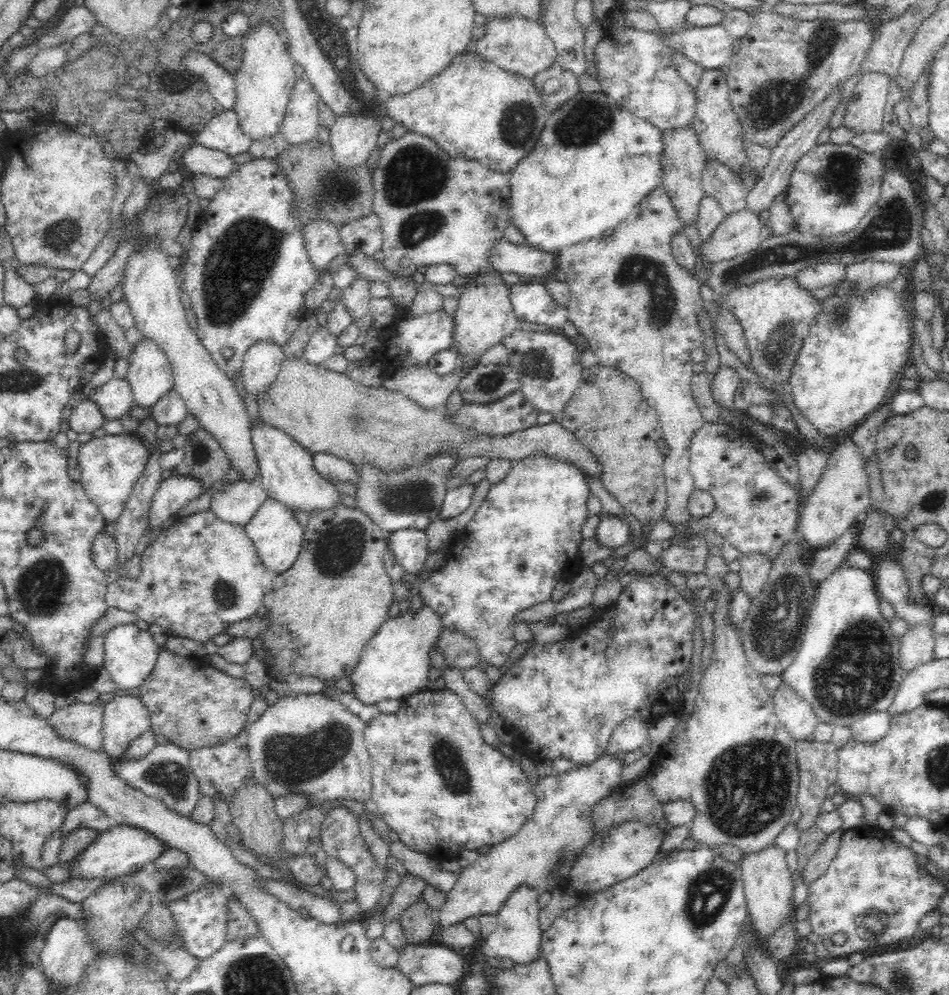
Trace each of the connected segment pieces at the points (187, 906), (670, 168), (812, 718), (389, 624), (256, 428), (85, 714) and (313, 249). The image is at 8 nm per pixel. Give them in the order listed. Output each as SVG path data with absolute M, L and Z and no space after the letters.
M204 886L196 888L194 892L174 900L166 902L172 913L177 931L183 938L182 948L194 957L204 960L209 956L218 953L218 950L226 944L226 919L228 892L222 887Z
M693 126L688 128L674 128L664 132L662 136L662 186L668 193L672 205L678 211L678 217L682 219L683 226L696 223L699 213L699 202L705 195L701 187L701 172L707 161L706 153L700 144L700 139Z
M782 681L773 692L773 703L780 723L788 729L796 742L812 740L817 725L817 716L812 705Z
M424 605L418 612L408 610L405 614L386 619L370 637L370 640L362 647L359 661L349 674L351 692L364 704L375 705L380 700L402 699L405 696L426 690L428 686L428 670L430 670L429 652L436 648L435 642L443 629L444 624L438 613Z
M262 422L252 425L251 439L261 467L259 482L268 498L279 500L293 511L302 510L306 514L318 509L329 509L340 503L340 493L332 482L314 469L313 455L288 433Z
M77 702L54 710L46 723L54 727L60 737L102 751L103 714L103 704Z
M316 218L310 224L302 228L305 249L318 271L326 270L326 267L338 254L344 254L344 245L339 237L339 227Z

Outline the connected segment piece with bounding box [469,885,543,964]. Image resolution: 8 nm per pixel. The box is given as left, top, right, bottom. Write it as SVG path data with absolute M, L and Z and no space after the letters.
M520 885L506 899L502 908L496 913L497 927L486 940L480 940L479 943L469 951L472 958L479 964L489 957L509 958L514 963L528 964L541 953L541 940L543 932L538 923L538 914L541 910L538 907L538 896L540 890L530 887L530 885Z

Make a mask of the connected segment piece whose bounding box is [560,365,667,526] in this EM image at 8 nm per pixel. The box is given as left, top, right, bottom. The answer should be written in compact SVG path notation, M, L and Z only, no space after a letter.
M596 365L592 368L584 369L582 371L582 384L580 384L580 388L574 392L572 400L570 400L570 402L568 402L564 407L560 423L566 430L570 431L578 441L582 441L584 447L588 448L594 454L594 457L598 460L598 463L602 468L602 474L600 474L598 478L600 478L603 487L620 502L625 512L629 511L633 514L640 520L642 526L644 526L648 521L652 521L652 524L656 524L656 522L663 518L667 505L667 490L665 487L665 474L663 473L665 457L662 455L659 448L660 440L662 439L662 427L656 410L647 404L638 384L634 382L632 378L629 378L627 374L612 367Z

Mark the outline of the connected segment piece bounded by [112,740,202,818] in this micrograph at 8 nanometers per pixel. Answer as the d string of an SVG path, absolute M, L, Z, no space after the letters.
M160 740L146 756L138 760L114 761L112 769L128 785L163 802L166 808L180 816L190 818L198 800L202 798L202 794L198 790L198 779L190 766L189 751L169 741Z

